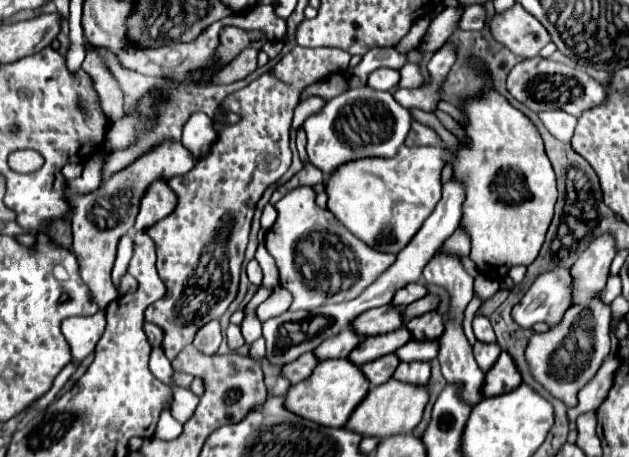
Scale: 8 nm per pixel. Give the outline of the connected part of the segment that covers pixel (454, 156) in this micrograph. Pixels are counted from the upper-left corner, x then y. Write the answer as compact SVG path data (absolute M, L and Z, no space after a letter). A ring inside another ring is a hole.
M471 56L469 64L475 68L475 72L481 78L485 78L485 86L481 88L481 92L477 96L469 96L469 98L461 100L459 110L467 118L467 124L463 126L465 140L457 138L457 142L459 142L457 150L451 150L433 128L429 128L417 120L413 120L411 132L405 140L405 144L407 146L439 146L439 148L443 148L445 164L451 164L453 176L459 178L459 182L465 186L463 216L461 216L459 226L471 238L469 258L477 264L477 270L481 274L487 274L491 278L503 278L509 268L519 266L519 264L529 266L537 258L539 248L545 238L545 232L553 218L553 206L557 202L557 184L555 184L555 172L553 172L551 162L545 154L543 138L541 138L539 130L535 128L535 124L521 110L511 106L509 100L493 88L489 70L485 64L481 64L481 60L477 56Z

